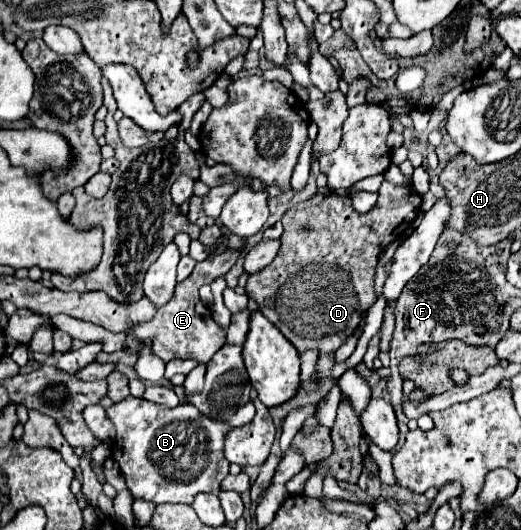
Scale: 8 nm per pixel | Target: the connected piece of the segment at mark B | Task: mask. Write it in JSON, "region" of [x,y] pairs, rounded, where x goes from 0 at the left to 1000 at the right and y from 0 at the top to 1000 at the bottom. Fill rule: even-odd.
{"region":[[[244,749],[240,757],[209,768],[205,783],[225,806],[217,862],[225,866],[255,938],[294,945],[301,953],[367,953],[378,930],[420,930],[424,908],[440,896],[440,870],[428,862],[428,832],[440,809],[463,806],[486,791],[489,764],[478,757],[440,794],[409,794],[363,760],[324,772],[278,753]]]}

